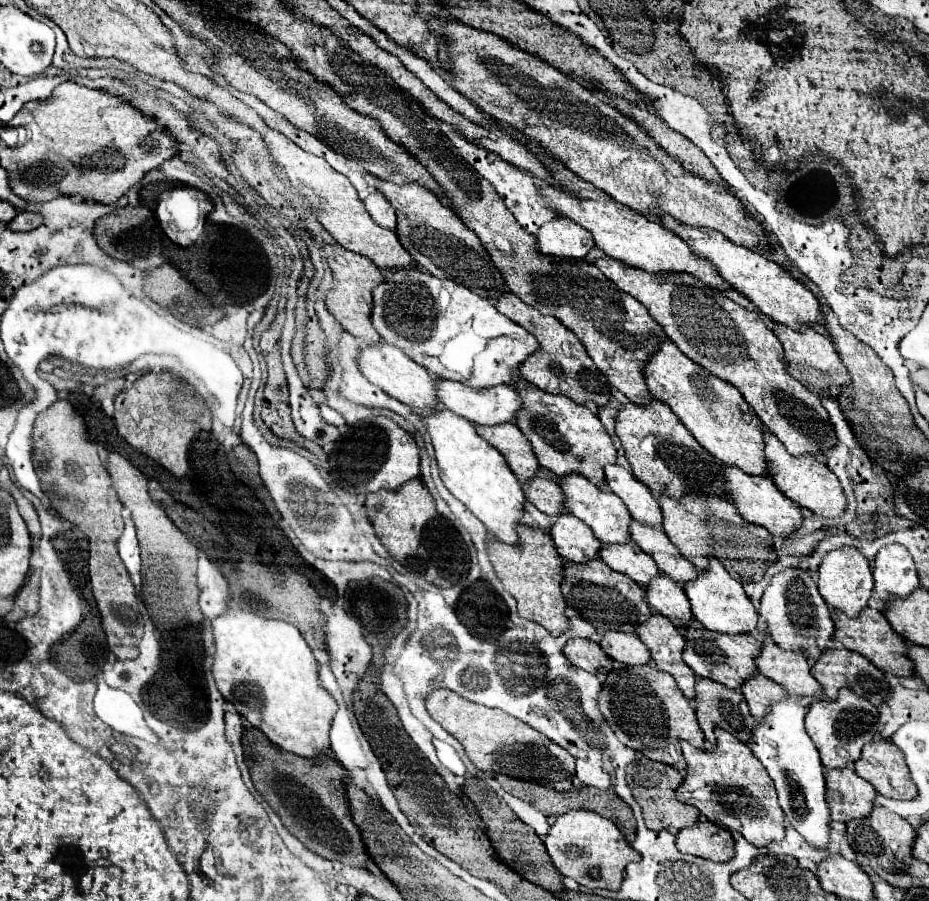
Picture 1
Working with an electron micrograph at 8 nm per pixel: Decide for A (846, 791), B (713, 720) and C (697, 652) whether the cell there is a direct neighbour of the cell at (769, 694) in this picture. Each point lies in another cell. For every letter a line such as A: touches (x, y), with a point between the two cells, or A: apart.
A: apart
B: touches (748, 705)
C: touches (747, 679)

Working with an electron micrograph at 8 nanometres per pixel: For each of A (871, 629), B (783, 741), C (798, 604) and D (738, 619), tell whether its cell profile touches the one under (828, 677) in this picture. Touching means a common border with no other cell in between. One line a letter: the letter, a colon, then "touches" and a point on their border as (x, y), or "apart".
A: touches (867, 658)
B: apart
C: touches (820, 656)
D: apart

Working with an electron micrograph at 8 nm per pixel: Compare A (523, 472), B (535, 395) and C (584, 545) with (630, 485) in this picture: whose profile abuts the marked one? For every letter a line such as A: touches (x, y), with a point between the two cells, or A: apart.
A: apart
B: touches (604, 472)
C: apart

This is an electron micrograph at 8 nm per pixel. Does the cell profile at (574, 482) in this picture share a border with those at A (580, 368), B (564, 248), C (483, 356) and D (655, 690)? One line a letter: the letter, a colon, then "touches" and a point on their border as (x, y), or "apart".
A: apart
B: apart
C: apart
D: apart

